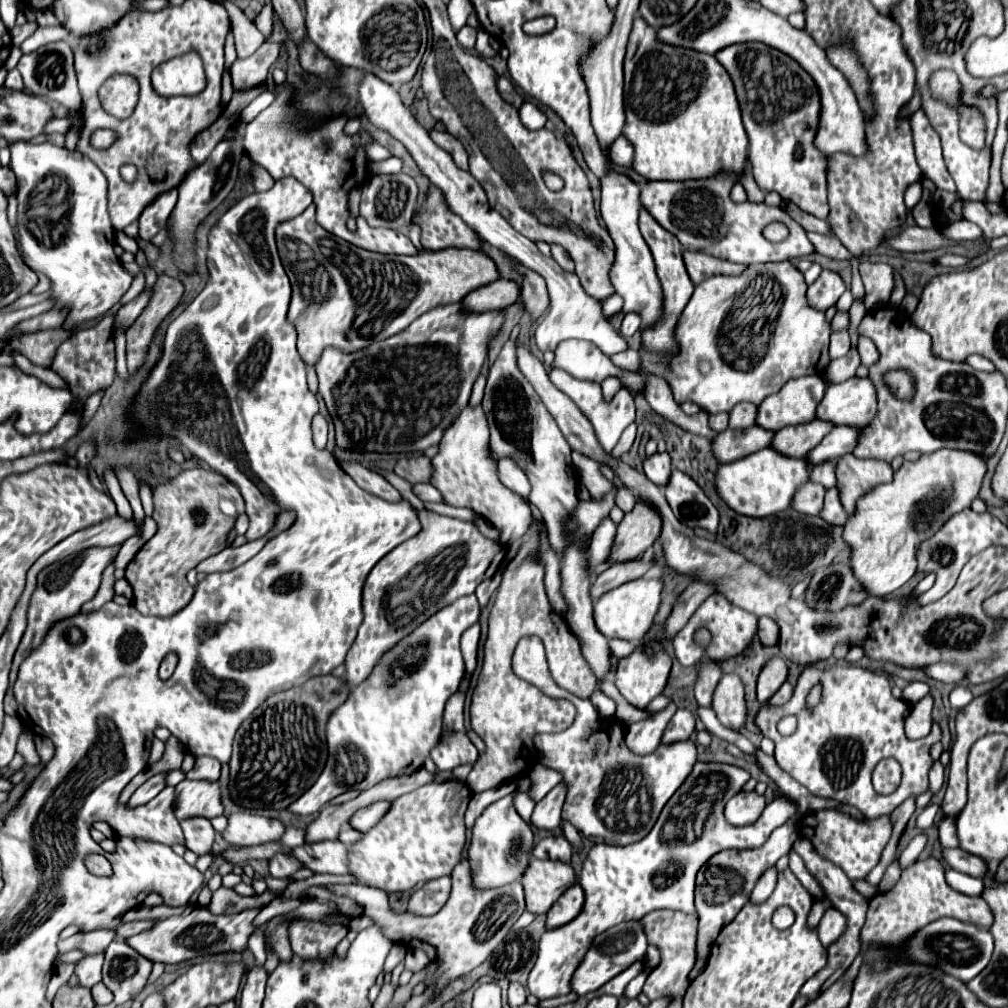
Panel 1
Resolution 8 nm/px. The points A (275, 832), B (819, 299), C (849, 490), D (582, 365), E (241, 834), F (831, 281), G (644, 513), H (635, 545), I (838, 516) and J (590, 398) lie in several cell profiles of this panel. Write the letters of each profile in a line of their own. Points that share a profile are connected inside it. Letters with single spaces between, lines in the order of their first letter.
A E
B F
C
D
G H
I
J

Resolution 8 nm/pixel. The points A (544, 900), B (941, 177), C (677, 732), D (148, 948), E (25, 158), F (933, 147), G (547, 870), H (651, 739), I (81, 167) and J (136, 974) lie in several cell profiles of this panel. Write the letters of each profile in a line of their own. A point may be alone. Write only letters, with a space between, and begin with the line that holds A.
A G
B F
C
D
E I
H
J

